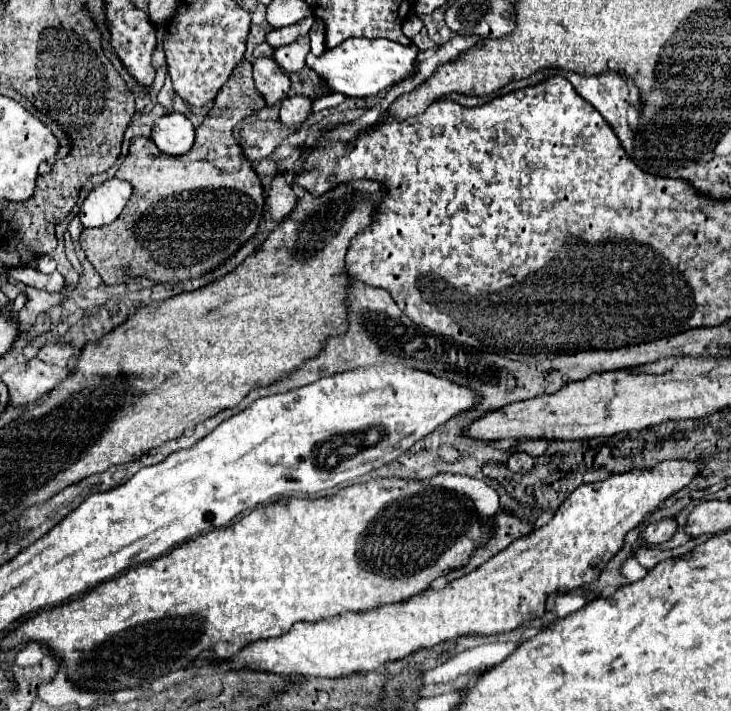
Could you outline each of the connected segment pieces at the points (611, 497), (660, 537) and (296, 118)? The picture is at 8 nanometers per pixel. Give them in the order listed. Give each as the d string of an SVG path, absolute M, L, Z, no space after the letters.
M665 460L653 470L631 470L603 482L581 484L563 500L549 524L521 536L473 572L449 582L443 590L425 590L405 604L381 606L365 614L341 614L341 618L315 624L297 622L287 634L259 640L241 650L231 668L301 674L305 678L341 678L357 670L371 672L377 666L457 636L511 632L525 620L543 614L547 594L569 592L593 582L597 570L603 570L607 560L623 548L625 534L671 494L685 488L697 472L699 464L695 462Z
M659 520L659 522L651 522L647 528L645 528L645 540L647 544L651 546L657 546L657 544L663 544L667 542L677 530L677 522L675 520Z
M301 96L285 98L281 102L281 110L279 110L281 124L285 124L285 126L299 126L307 118L311 104L313 104L313 100L301 98Z

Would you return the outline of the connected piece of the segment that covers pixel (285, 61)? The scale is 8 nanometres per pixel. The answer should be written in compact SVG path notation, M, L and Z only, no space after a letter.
M299 36L295 42L275 48L273 60L285 72L299 72L305 66L305 56L309 52L309 36Z

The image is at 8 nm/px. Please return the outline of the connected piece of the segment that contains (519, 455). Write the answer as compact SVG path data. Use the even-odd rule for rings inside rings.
M515 452L515 454L511 454L511 458L507 460L507 468L511 470L511 472L529 472L531 468L533 468L533 464L535 464L535 460L529 456L529 454L525 454L525 452Z

